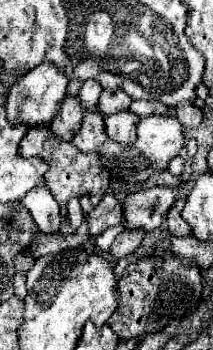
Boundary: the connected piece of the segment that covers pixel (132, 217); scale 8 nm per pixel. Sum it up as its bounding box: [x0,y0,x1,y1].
[122,187,182,231]

